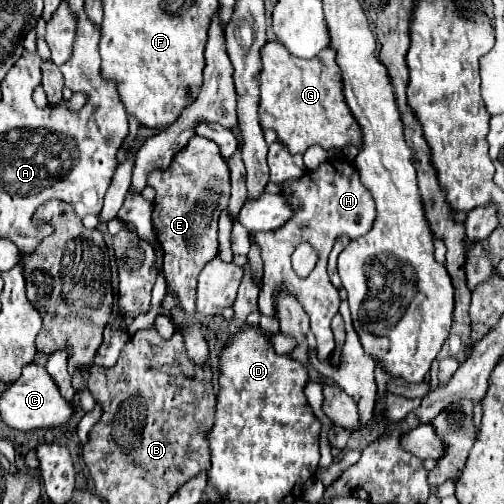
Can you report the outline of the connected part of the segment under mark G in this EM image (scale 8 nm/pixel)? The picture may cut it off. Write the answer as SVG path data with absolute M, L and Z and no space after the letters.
M279 41L265 43L261 49L263 69L257 77L259 81L259 121L263 123L263 131L271 129L277 133L277 139L291 151L291 153L305 153L311 145L321 145L323 149L345 147L349 143L361 143L361 131L357 121L353 119L345 99L343 99L343 85L339 67L335 63L335 49L327 47L313 59L297 59L287 53L287 49Z

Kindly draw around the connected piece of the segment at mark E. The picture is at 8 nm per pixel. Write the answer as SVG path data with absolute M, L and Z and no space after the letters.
M191 137L163 171L147 175L147 185L157 191L153 201L153 227L163 247L167 293L175 293L185 313L195 313L197 275L217 257L217 219L229 201L229 169L219 147L205 137Z

